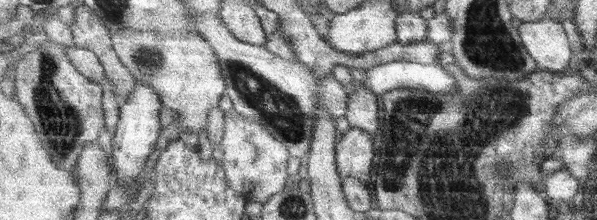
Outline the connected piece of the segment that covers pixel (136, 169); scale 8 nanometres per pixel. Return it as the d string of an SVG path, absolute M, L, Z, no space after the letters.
M136 82L130 98L126 102L120 103L119 120L111 139L112 163L114 170L118 173L118 183L125 188L128 188L130 184L135 184L138 174L144 172L146 158L158 148L157 144L163 131L162 122L160 122L162 106L163 101L155 88L152 88L150 84L138 82Z

